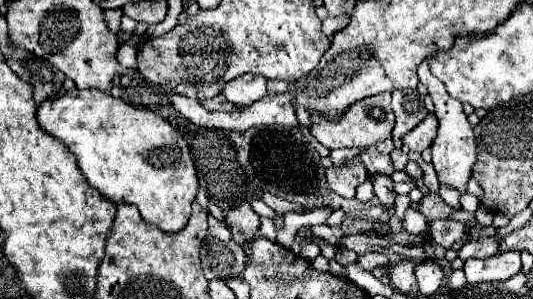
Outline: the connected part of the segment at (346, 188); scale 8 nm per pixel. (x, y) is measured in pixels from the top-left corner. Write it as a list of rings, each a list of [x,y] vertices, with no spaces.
[[[359,155],[353,157],[349,163],[343,163],[339,167],[329,167],[325,171],[325,175],[327,175],[329,187],[337,195],[341,195],[345,199],[355,197],[357,185],[361,185],[361,183],[365,183],[369,179],[369,175],[367,175],[367,171],[365,171],[363,161],[359,159]]]

